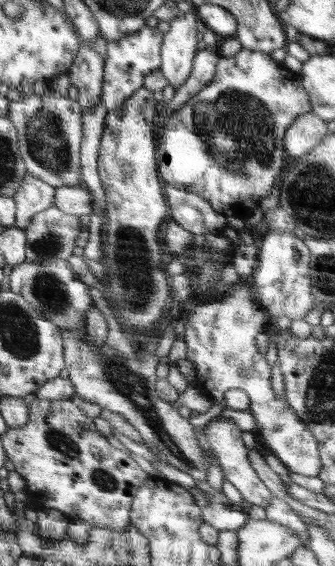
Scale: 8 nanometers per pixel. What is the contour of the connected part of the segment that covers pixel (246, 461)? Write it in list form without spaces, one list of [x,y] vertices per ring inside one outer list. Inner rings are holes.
[[[219,415],[203,427],[202,434],[204,435],[202,439],[205,445],[217,455],[224,479],[229,480],[239,490],[243,501],[246,500],[249,504],[252,504],[253,508],[261,506],[265,509],[272,499],[272,494],[251,466],[248,448],[245,447],[242,440],[242,430],[230,418]]]

